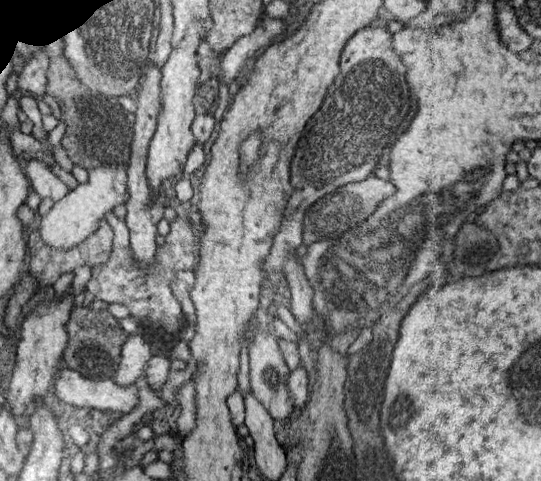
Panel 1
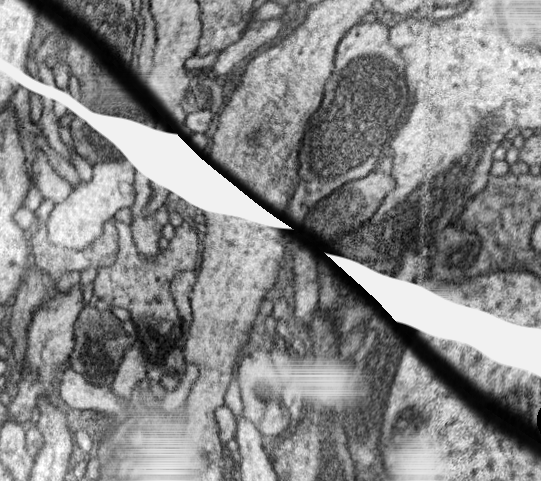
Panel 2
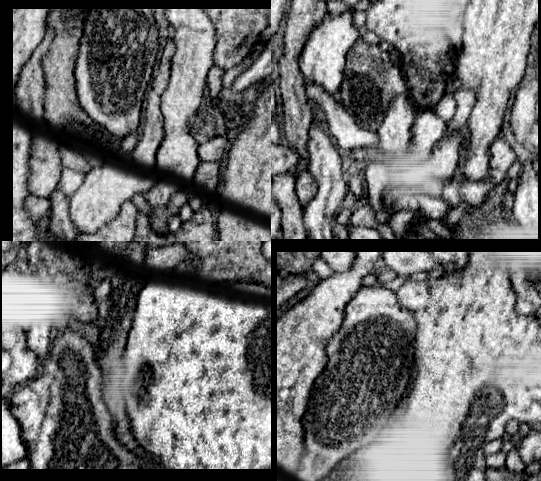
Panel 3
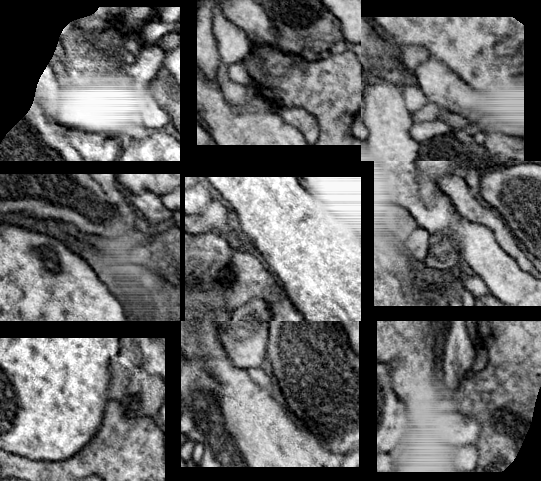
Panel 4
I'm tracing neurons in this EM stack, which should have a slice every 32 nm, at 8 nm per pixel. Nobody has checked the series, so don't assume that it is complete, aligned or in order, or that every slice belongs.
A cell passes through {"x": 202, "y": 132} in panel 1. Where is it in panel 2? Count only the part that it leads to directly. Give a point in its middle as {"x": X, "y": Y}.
{"x": 201, "y": 121}

